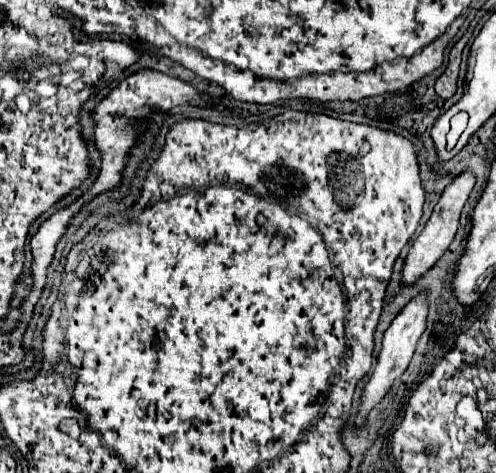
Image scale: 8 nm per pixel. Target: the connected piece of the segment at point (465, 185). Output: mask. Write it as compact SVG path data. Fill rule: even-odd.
M466 170L466 172L458 174L458 176L444 188L444 192L442 192L442 196L440 196L440 200L438 200L438 204L436 204L436 208L434 208L430 220L426 222L422 234L414 240L414 244L412 244L412 248L410 248L408 256L406 256L404 278L402 278L406 284L412 284L416 278L420 278L420 276L422 276L426 270L430 270L430 268L436 264L436 260L446 252L446 248L448 248L450 242L454 240L454 234L456 234L456 230L458 230L460 212L462 212L462 208L464 208L468 196L470 196L474 184L476 184L474 174L472 174L470 170Z

